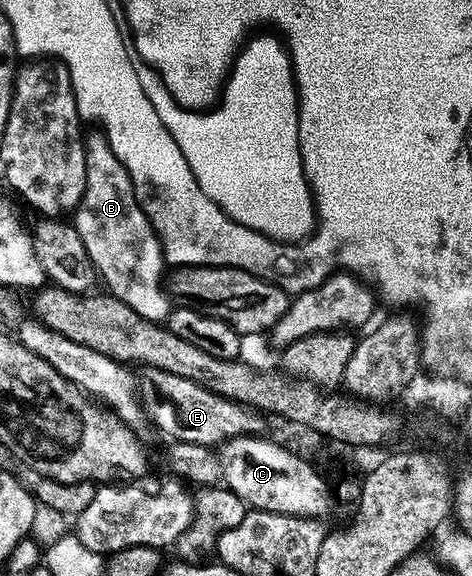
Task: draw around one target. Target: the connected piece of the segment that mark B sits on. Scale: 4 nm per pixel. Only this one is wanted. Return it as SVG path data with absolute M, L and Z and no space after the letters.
M103 132L95 133L89 133L84 140L86 186L74 211L75 228L88 257L96 266L99 281L108 285L105 286L107 293L134 308L138 316L163 323L170 313L170 298L162 281L166 270L164 252L134 196L132 181L122 160L114 156L108 137Z

